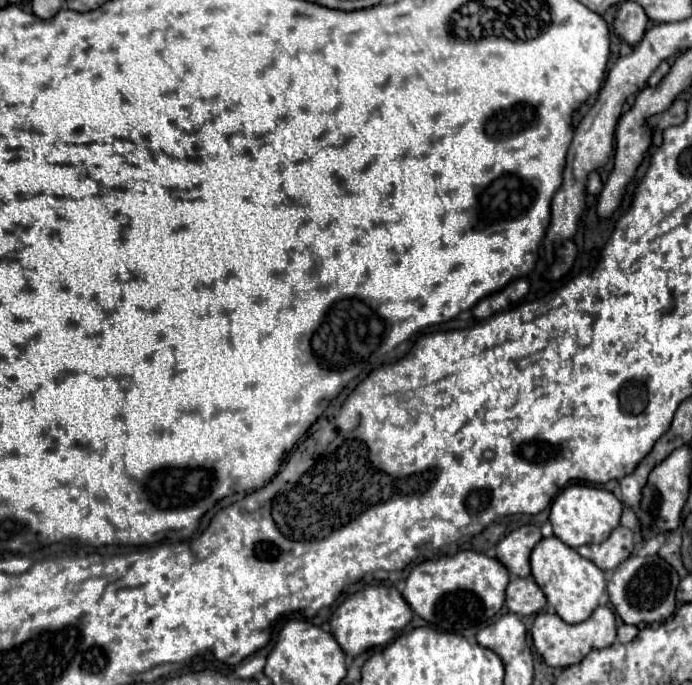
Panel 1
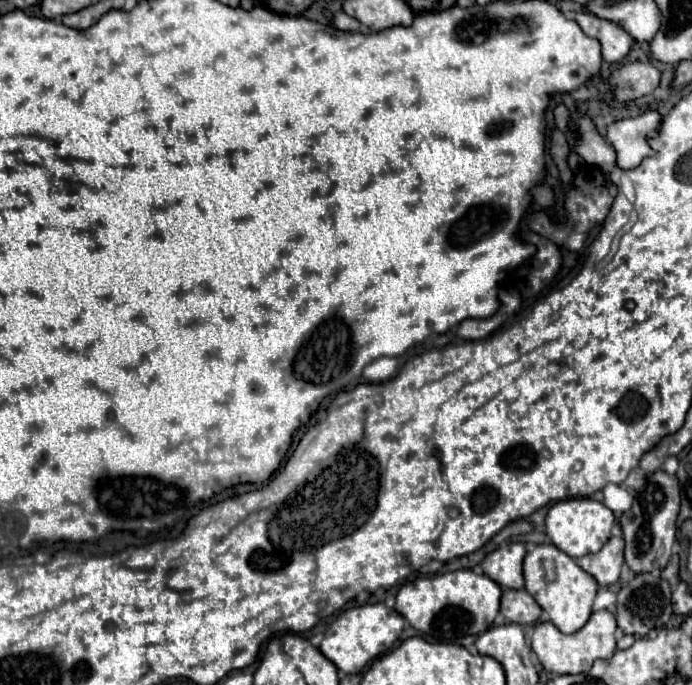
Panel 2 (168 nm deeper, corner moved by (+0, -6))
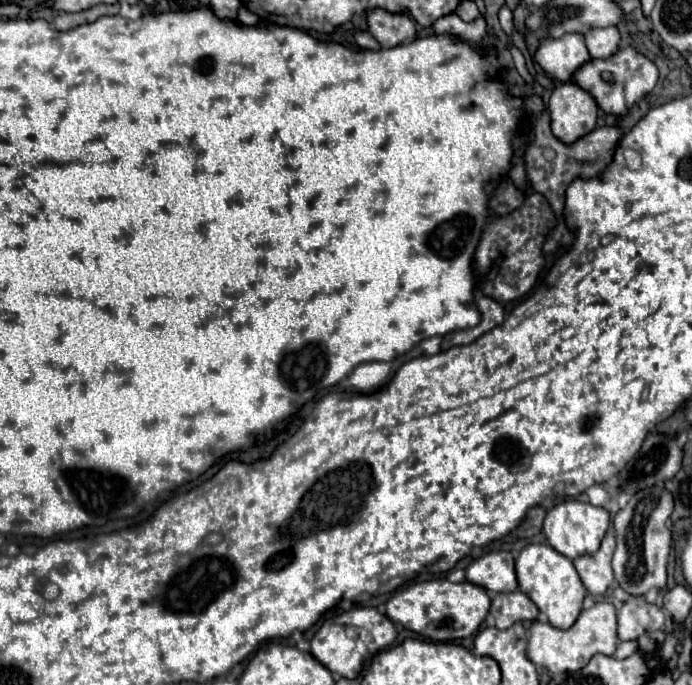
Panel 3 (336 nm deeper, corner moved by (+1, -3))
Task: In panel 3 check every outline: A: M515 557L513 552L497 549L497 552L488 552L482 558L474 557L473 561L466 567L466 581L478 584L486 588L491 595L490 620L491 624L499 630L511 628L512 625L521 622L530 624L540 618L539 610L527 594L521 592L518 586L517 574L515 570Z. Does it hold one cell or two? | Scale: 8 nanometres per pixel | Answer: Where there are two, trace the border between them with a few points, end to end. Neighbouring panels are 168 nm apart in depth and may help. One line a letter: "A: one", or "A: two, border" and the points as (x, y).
A: two, border (518, 589), (509, 592), (492, 592), (490, 594)

